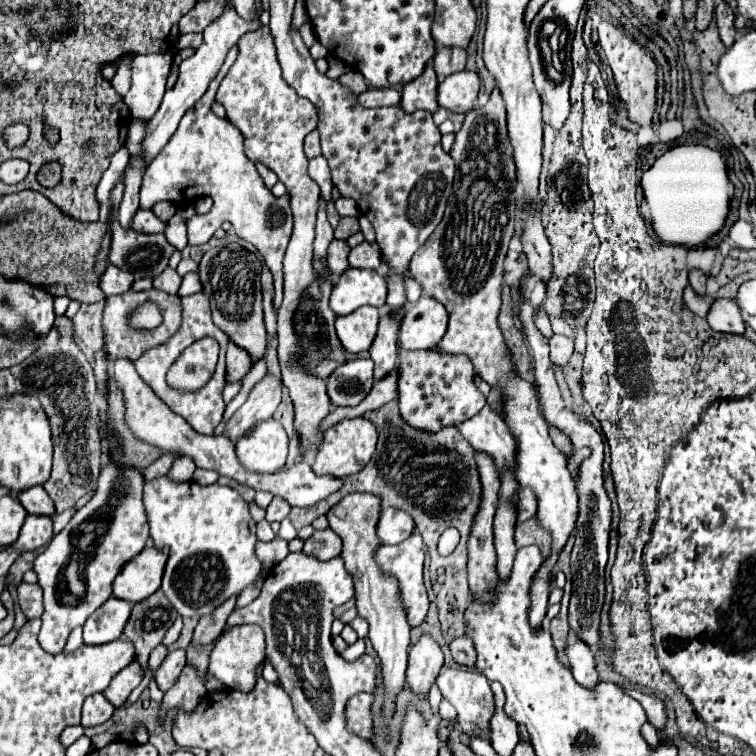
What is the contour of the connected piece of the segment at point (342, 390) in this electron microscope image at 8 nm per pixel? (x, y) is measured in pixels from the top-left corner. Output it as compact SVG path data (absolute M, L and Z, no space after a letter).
M350 360L328 378L328 396L336 406L356 406L374 384L372 360Z

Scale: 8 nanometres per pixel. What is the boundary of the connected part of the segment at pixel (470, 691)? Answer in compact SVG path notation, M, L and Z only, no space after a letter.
M444 668L444 672L438 676L438 688L442 696L456 708L458 712L458 724L466 734L474 734L482 740L490 740L490 720L496 712L494 706L494 694L490 690L488 680L478 674L478 672L466 672L466 670L456 670L456 668Z

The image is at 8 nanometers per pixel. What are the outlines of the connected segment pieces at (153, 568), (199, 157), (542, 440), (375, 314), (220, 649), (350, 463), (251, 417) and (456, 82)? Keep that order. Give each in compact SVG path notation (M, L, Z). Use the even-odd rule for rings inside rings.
M144 548L116 576L112 584L114 596L132 604L152 596L160 588L166 560L168 548Z
M232 46L220 72L210 82L204 96L182 116L178 130L174 132L172 140L162 148L162 152L152 160L152 164L144 172L142 188L140 188L140 208L148 210L160 200L168 200L176 206L188 206L198 196L212 196L214 200L208 215L192 217L186 221L188 244L206 244L214 232L221 228L222 222L230 222L236 234L248 242L252 242L266 260L266 266L274 274L274 306L278 308L284 294L284 272L282 260L292 236L294 216L290 208L290 196L284 194L276 198L260 178L254 162L244 154L244 136L242 132L230 124L226 118L218 118L212 112L216 88L220 86L222 78L230 70L238 56L238 46Z
M492 92L486 106L466 114L464 126L456 134L450 150L456 162L456 186L448 200L442 222L436 226L428 242L418 248L410 260L410 276L422 286L424 296L432 296L448 310L450 324L438 342L442 354L464 354L474 364L474 372L492 388L502 392L504 422L516 440L516 480L522 488L530 488L538 498L538 524L552 536L550 556L542 562L530 584L528 622L540 628L548 608L548 592L552 586L552 570L558 556L574 530L578 516L576 482L566 466L562 452L556 452L548 436L548 424L536 404L532 384L520 378L512 354L498 328L500 288L504 276L504 258L508 242L514 234L514 186L516 168L512 166L512 146L506 134L506 112L500 92Z
M362 306L348 316L336 318L336 334L344 348L352 354L368 350L378 326L380 310L374 306Z
M256 624L248 626L232 626L220 634L220 638L214 642L214 648L210 652L210 664L208 672L224 686L234 690L248 692L256 682L256 666L264 660L264 632Z
M360 416L360 418L352 418L352 420L342 420L336 426L328 428L324 432L324 440L322 440L320 448L318 448L318 454L314 458L312 470L318 476L330 474L330 476L336 476L336 478L356 474L368 464L368 460L370 460L370 456L372 456L372 452L376 448L376 438L378 438L376 428L368 418Z
M264 376L250 392L248 400L234 412L234 416L226 422L226 436L236 444L240 436L246 436L252 432L252 428L272 418L280 404L280 388L282 384L274 376Z
M456 72L438 84L438 104L450 112L466 112L480 90L480 78L476 72Z

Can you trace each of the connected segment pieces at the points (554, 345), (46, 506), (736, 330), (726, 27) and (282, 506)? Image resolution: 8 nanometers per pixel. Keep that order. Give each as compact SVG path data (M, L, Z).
M554 334L550 338L550 360L558 366L566 366L568 358L572 356L572 350L574 350L574 342L572 338L566 338L566 336L558 336Z
M36 486L28 492L20 492L18 500L26 508L26 512L34 514L34 516L52 516L56 512L52 498L46 494L46 490L42 486Z
M718 298L712 302L708 316L706 316L710 328L716 332L732 332L732 334L744 334L744 320L740 314L740 308L734 300Z
M720 2L716 6L716 26L720 32L720 40L724 42L726 48L730 48L734 44L734 36L736 36L736 28L734 28L734 10Z
M274 496L274 500L270 502L270 506L266 508L266 520L268 522L274 522L274 520L284 520L288 514L290 514L290 504L284 500L284 498L280 498L280 496Z

